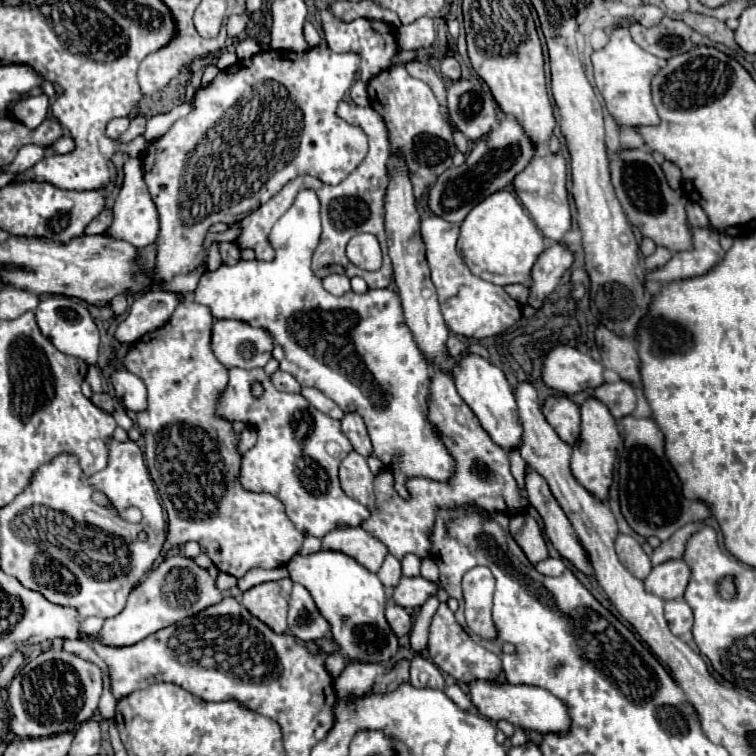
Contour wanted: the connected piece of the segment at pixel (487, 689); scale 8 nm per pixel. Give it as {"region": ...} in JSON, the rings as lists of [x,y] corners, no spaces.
{"region":[[[472,682],[470,684],[470,698],[482,716],[486,716],[490,720],[508,720],[510,724],[514,724],[522,730],[532,730],[532,732],[540,732],[540,734],[548,734],[548,732],[568,734],[570,724],[572,724],[570,714],[568,714],[568,706],[544,688],[512,686],[508,682],[504,682],[504,684]]]}

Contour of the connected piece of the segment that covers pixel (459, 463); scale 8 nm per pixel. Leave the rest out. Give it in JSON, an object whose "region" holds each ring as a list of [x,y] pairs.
{"region":[[[434,372],[432,386],[430,386],[430,420],[434,422],[434,428],[442,436],[442,442],[446,442],[448,450],[456,458],[456,474],[454,482],[442,484],[442,482],[430,482],[430,480],[410,480],[410,500],[402,500],[394,488],[392,488],[392,472],[386,470],[384,474],[374,478],[376,488],[376,500],[378,510],[370,514],[368,520],[362,522],[362,528],[378,538],[390,554],[394,554],[398,560],[402,560],[406,554],[416,554],[424,558],[430,552],[430,540],[428,534],[432,532],[436,510],[438,508],[454,508],[464,504],[474,504],[482,510],[502,510],[508,516],[526,510],[528,500],[520,496],[516,482],[510,474],[510,460],[508,454],[496,446],[486,430],[482,428],[476,414],[468,408],[468,404],[460,398],[454,380],[450,374]]]}

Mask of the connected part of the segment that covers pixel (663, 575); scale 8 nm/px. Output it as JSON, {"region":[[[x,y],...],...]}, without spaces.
{"region":[[[676,558],[660,566],[654,566],[650,576],[644,580],[644,586],[662,600],[674,600],[684,596],[688,580],[690,580],[690,566],[682,558]]]}

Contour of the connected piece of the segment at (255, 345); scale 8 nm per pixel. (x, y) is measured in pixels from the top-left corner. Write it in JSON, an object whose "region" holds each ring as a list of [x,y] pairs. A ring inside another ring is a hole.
{"region":[[[216,320],[212,352],[226,368],[262,368],[272,358],[272,336],[240,320]]]}

